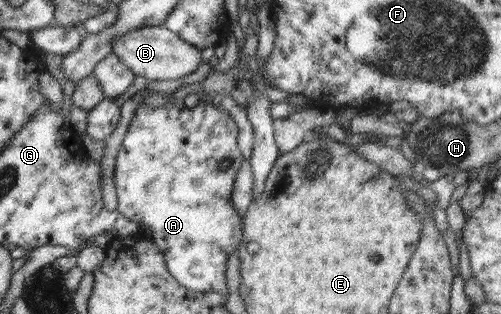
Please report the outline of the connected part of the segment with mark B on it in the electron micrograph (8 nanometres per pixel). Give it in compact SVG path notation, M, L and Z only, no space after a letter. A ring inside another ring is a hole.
M163 25L131 30L121 37L115 37L111 47L115 56L133 75L146 77L150 81L180 79L192 74L202 64L201 51Z

